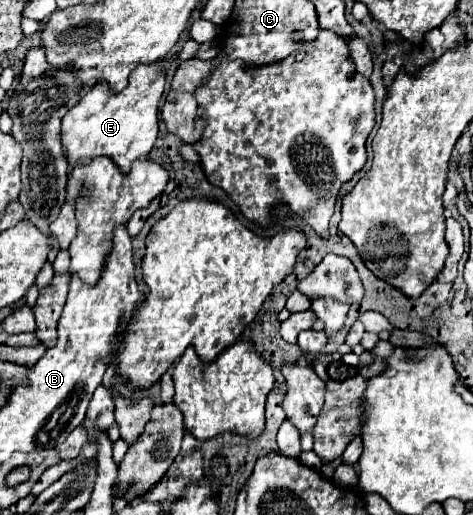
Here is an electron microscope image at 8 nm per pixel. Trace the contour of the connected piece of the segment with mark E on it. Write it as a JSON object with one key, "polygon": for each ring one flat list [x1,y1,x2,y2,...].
{"polygon":[[154,62,154,64,140,64,138,68,132,70,130,74,130,82,128,86,118,92,118,94,110,94,110,90,102,84,96,84,94,88,90,88,82,100,68,110,68,114,62,118,62,146,64,146,64,156,68,160,68,166,74,168,78,164,88,164,92,158,96,156,106,156,110,158,116,166,120,166,122,174,130,172,130,166,134,160,146,158,156,142,158,136,158,106,160,106,160,98,164,92,164,72,162,72,162,64]]}

